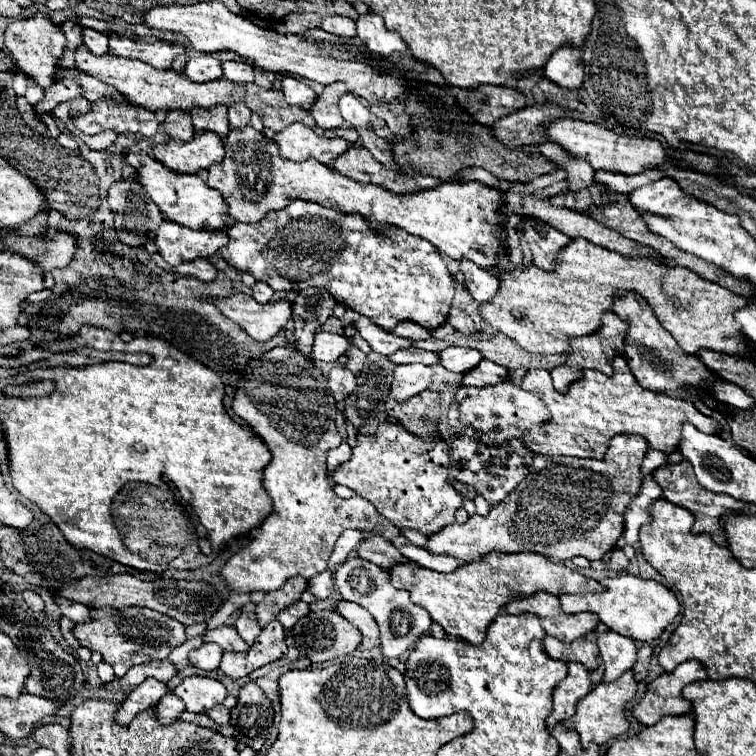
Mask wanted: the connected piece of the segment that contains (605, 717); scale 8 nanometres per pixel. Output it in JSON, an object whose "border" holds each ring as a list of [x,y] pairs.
{"border":[[[631,671],[623,673],[617,681],[613,683],[601,683],[597,687],[593,687],[593,691],[589,695],[585,695],[579,705],[577,705],[577,713],[563,721],[563,725],[567,729],[573,729],[579,733],[581,737],[581,745],[587,747],[589,743],[597,743],[597,745],[605,745],[609,739],[623,735],[629,729],[629,717],[627,717],[627,703],[635,699],[637,693],[637,681],[633,677]]]}

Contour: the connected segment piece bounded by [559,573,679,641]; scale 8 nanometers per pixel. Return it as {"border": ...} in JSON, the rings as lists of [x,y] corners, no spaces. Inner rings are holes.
{"border":[[[629,573],[605,579],[605,591],[601,593],[561,595],[559,599],[565,613],[595,613],[601,619],[601,623],[605,623],[611,631],[631,637],[633,641],[653,641],[661,637],[661,633],[679,615],[679,601],[673,591],[659,585],[657,581],[647,581]]]}

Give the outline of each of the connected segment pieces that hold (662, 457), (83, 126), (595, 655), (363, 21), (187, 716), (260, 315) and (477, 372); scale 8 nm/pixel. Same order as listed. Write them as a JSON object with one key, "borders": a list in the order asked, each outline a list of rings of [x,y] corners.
{"borders":[[[[649,449],[641,466],[642,479],[645,477],[645,475],[652,473],[653,470],[666,465],[667,461],[668,455],[665,455],[665,453],[661,451]]],[[[99,99],[87,115],[73,119],[73,123],[85,135],[97,135],[111,129],[115,133],[139,133],[143,137],[153,137],[159,127],[159,117],[157,113],[137,105],[119,107],[109,99]]],[[[591,633],[591,637],[577,639],[573,643],[561,643],[555,637],[545,637],[543,641],[545,651],[551,659],[559,659],[565,663],[581,663],[589,671],[595,671],[599,667],[599,647],[597,647],[597,633]]],[[[367,13],[357,19],[357,35],[377,55],[393,55],[407,51],[407,45],[401,41],[399,33],[385,29],[383,19],[375,13]]],[[[185,711],[183,715],[181,715],[181,719],[185,719],[185,721],[189,721],[189,723],[197,723],[197,725],[203,725],[203,727],[209,727],[209,729],[215,729],[215,731],[219,731],[219,727],[207,717],[207,715],[193,715],[193,713],[189,713],[189,711]]],[[[235,293],[221,299],[213,297],[201,297],[201,299],[215,303],[215,307],[227,319],[237,323],[255,341],[271,339],[291,321],[291,303],[285,299],[267,305],[261,305],[253,297],[243,293]]],[[[483,359],[475,369],[465,373],[463,377],[463,385],[475,385],[475,387],[497,385],[499,381],[509,381],[509,369],[487,359]]]]}

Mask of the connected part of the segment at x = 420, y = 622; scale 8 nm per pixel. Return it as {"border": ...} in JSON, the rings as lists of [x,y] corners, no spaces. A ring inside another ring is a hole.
{"border":[[[351,557],[337,567],[335,587],[345,601],[353,601],[353,603],[365,607],[375,617],[379,631],[381,631],[379,645],[381,645],[381,651],[385,657],[399,657],[405,651],[413,649],[413,645],[419,641],[419,637],[425,635],[431,627],[429,613],[423,607],[411,603],[407,591],[395,589],[387,577],[387,571],[379,569],[377,565],[361,559],[361,557]]]}

